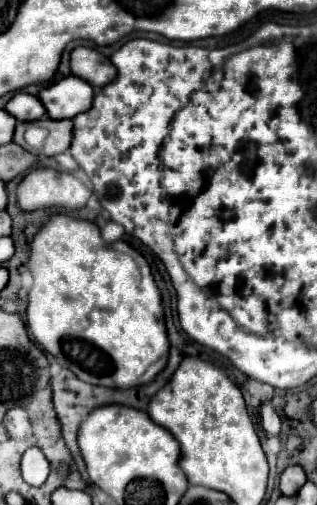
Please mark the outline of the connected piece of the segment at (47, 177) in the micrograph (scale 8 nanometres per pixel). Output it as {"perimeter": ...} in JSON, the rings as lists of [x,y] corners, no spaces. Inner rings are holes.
{"perimeter":[[[54,168],[30,170],[16,188],[22,210],[38,210],[46,206],[76,210],[86,206],[90,194],[92,192],[76,176]]]}

